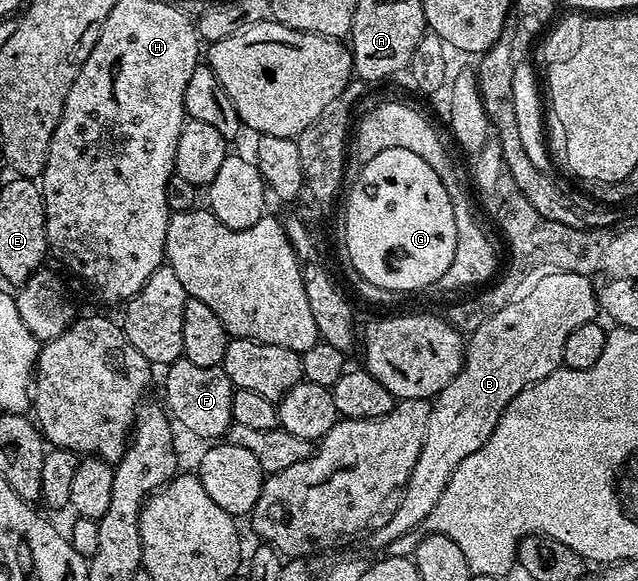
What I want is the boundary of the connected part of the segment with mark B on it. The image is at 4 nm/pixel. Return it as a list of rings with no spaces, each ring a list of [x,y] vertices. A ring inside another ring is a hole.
[[[553,272],[544,275],[528,296],[524,296],[520,300],[513,301],[512,304],[505,306],[499,313],[489,318],[485,325],[481,325],[479,329],[472,332],[465,343],[465,354],[463,357],[463,368],[457,373],[457,377],[453,377],[453,381],[449,381],[449,385],[445,385],[445,389],[441,389],[441,393],[436,395],[431,403],[431,412],[429,413],[429,429],[425,433],[425,441],[421,453],[417,457],[417,465],[413,465],[413,473],[407,481],[407,486],[402,492],[403,500],[399,503],[399,508],[391,515],[388,523],[383,523],[379,527],[379,532],[375,535],[375,543],[379,549],[385,549],[394,539],[402,535],[410,535],[416,529],[415,526],[426,524],[429,513],[433,513],[433,505],[437,505],[441,493],[445,493],[445,485],[449,481],[449,477],[453,477],[453,469],[457,469],[457,465],[461,465],[461,461],[465,461],[465,457],[469,453],[477,453],[477,449],[481,449],[481,445],[485,445],[485,441],[489,441],[489,437],[493,433],[493,429],[497,429],[497,421],[503,415],[503,410],[514,401],[517,396],[522,393],[526,387],[533,386],[537,381],[541,381],[545,377],[549,377],[549,373],[558,371],[563,362],[563,350],[565,349],[565,337],[569,337],[569,333],[573,329],[577,329],[577,325],[585,325],[586,323],[596,322],[597,316],[600,314],[599,300],[595,297],[596,284],[590,278],[581,273],[569,272]]]

